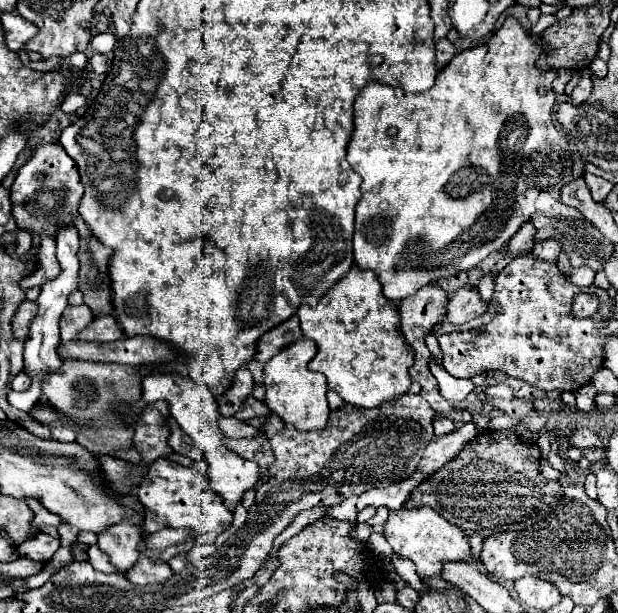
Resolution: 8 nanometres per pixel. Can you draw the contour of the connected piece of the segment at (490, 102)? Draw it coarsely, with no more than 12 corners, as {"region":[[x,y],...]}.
{"region":[[506,18],[370,82],[354,262],[386,300],[562,214],[556,70]]}

